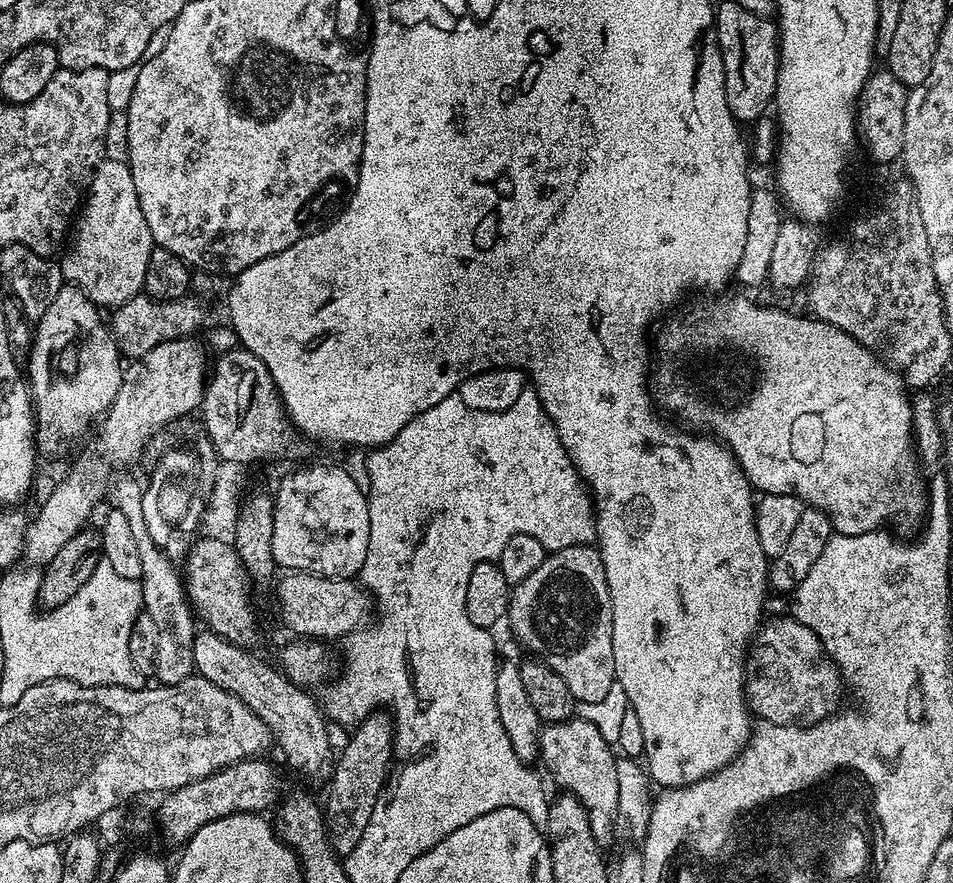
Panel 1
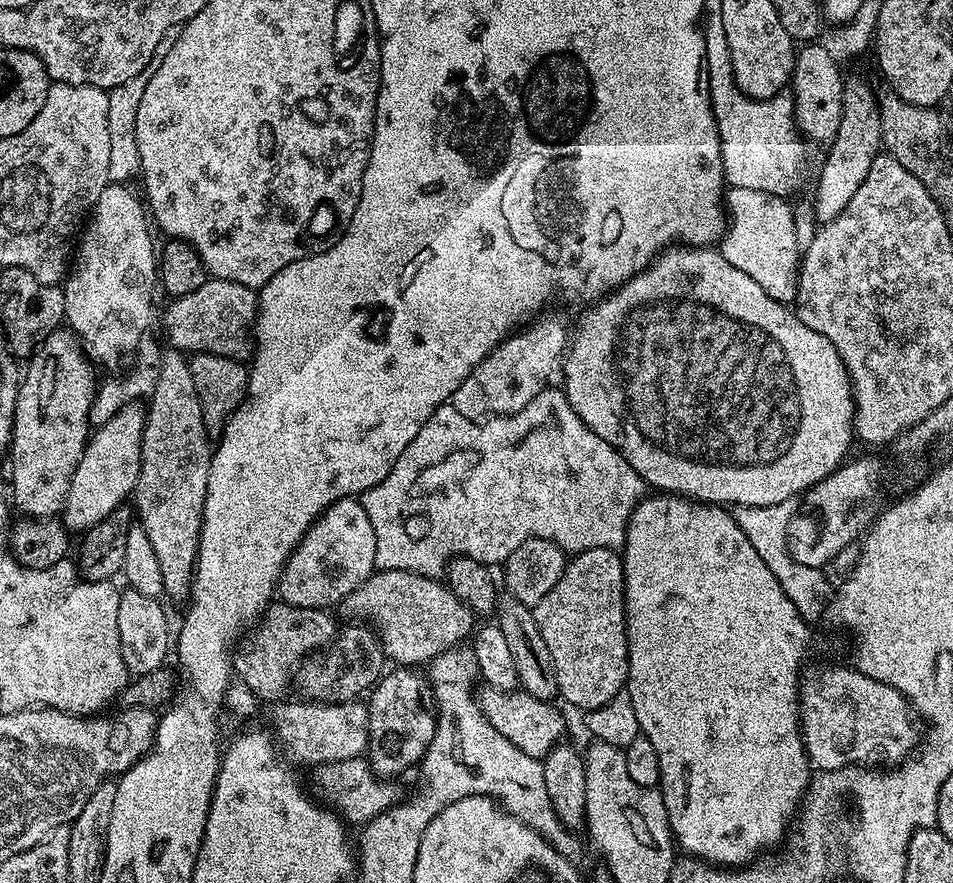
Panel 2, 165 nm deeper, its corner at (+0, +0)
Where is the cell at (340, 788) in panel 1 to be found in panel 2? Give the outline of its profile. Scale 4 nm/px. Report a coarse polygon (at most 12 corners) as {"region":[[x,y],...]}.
{"region":[[408,666],[366,696],[366,759],[396,778],[436,733],[430,684]]}

